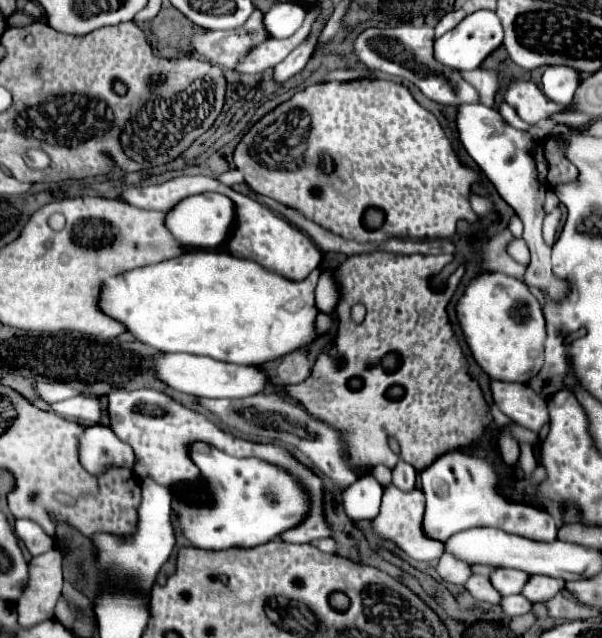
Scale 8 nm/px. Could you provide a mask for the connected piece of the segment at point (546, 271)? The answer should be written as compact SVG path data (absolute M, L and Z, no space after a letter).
M483 104L459 106L457 128L459 128L459 138L465 146L465 150L469 152L469 156L477 162L481 172L489 178L489 182L497 188L499 196L515 210L515 214L521 218L521 222L525 226L523 240L527 242L529 252L531 252L531 262L525 272L525 282L545 290L553 302L567 298L569 282L563 278L557 278L551 272L551 260L549 260L551 248L541 238L541 222L545 218L543 204L545 204L547 184L539 182L535 158L531 156L533 154L531 148L535 148L537 142L529 136L529 132L521 132L521 130L515 130L513 126L509 126L495 108L489 108Z

